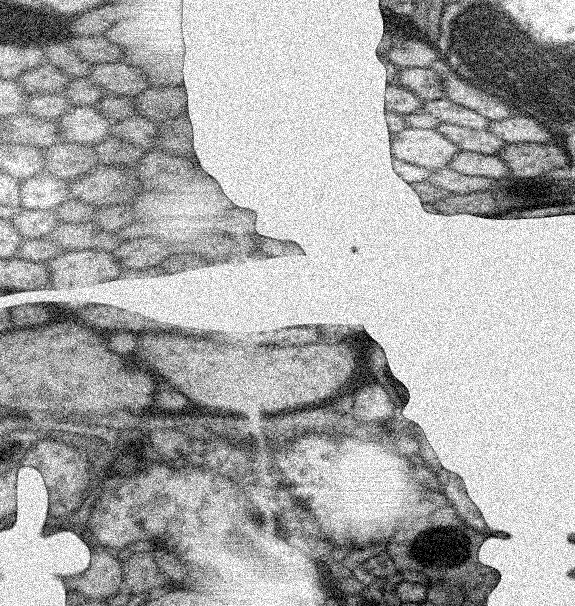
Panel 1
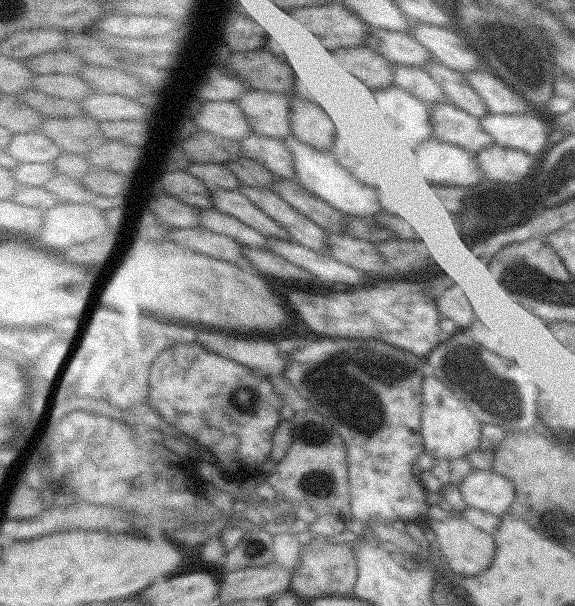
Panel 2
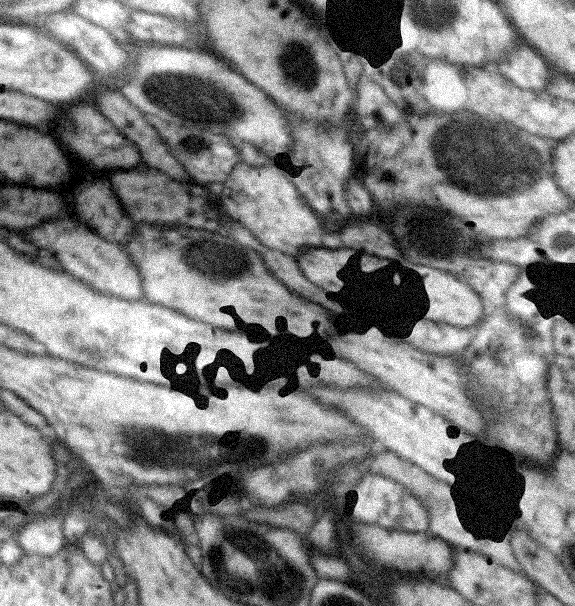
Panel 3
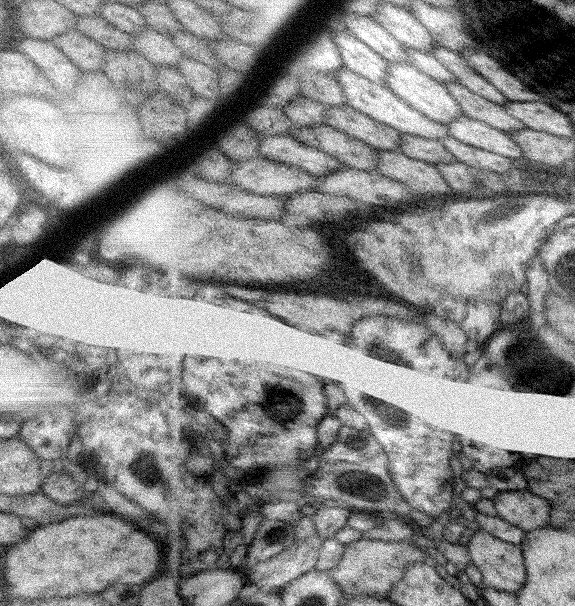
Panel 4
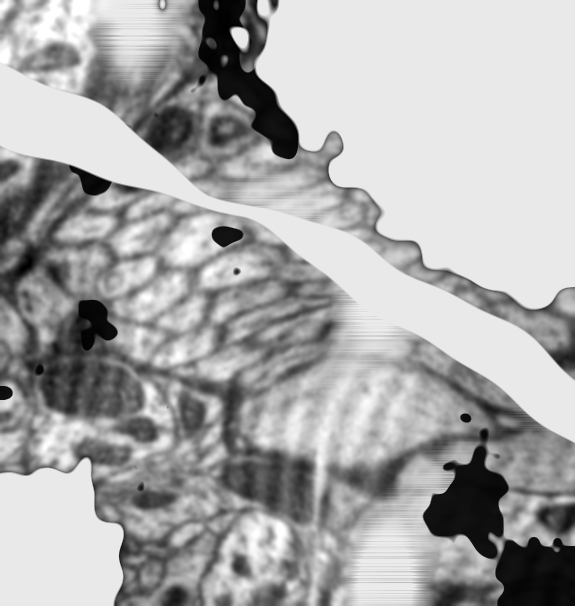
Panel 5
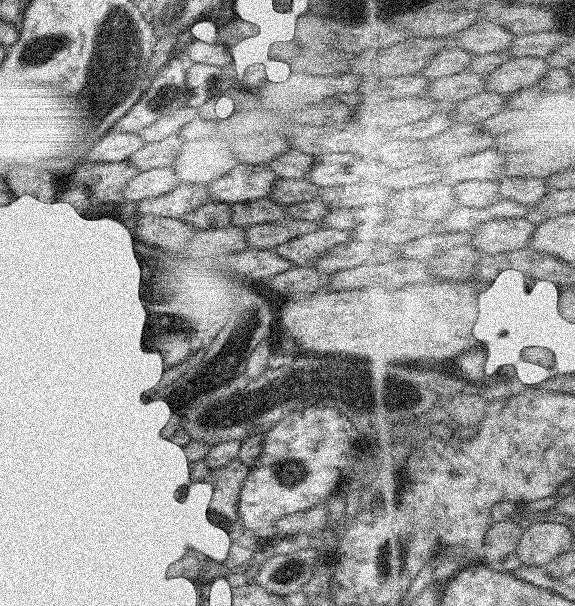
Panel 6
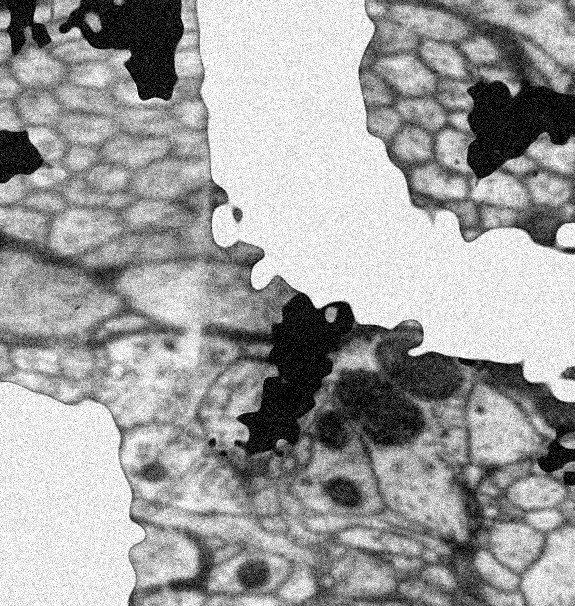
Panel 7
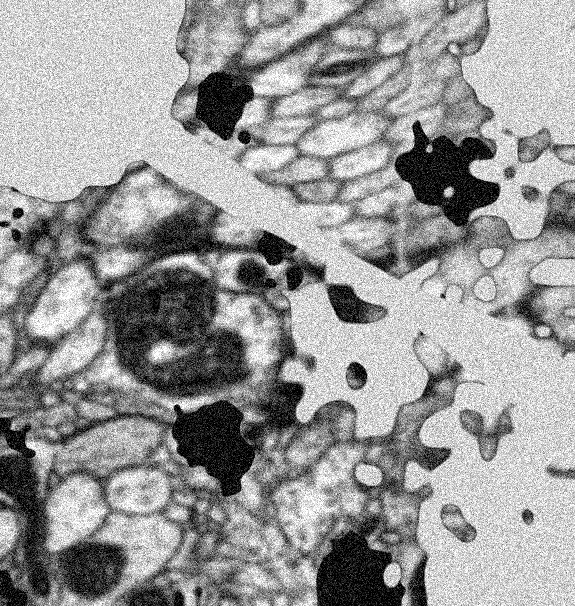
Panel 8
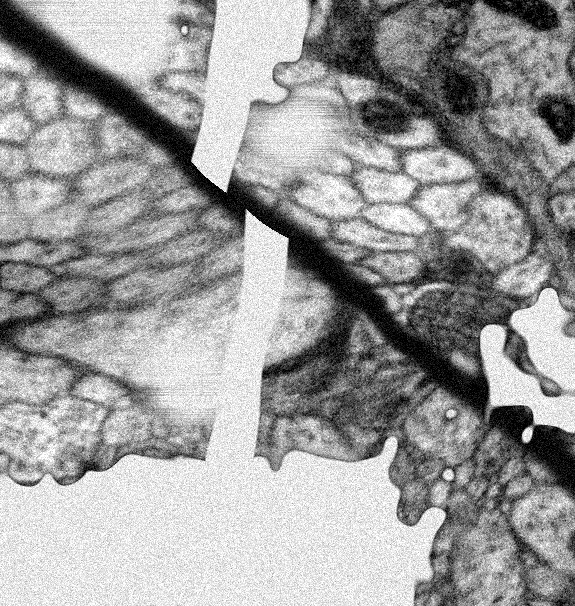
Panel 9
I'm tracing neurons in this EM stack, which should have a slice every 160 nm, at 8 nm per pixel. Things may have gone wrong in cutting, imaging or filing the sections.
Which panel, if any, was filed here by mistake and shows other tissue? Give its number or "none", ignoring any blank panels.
3

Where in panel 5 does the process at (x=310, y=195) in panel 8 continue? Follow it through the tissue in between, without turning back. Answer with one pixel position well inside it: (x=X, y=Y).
(x=191, y=313)

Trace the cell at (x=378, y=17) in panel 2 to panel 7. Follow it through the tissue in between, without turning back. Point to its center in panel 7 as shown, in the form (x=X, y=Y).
(x=446, y=59)

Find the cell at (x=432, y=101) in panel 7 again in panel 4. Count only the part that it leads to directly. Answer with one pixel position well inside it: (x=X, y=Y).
(x=370, y=33)

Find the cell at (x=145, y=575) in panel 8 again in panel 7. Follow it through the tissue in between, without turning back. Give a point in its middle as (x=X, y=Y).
(x=517, y=545)

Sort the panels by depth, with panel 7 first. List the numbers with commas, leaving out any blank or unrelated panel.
7, 2, 4, 1, 6, 5, 9, 8

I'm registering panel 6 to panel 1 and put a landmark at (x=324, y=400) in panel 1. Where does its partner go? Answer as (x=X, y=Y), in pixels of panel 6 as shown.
(x=304, y=357)

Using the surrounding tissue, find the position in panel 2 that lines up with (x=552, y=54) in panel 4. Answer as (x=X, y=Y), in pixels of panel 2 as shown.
(x=527, y=52)

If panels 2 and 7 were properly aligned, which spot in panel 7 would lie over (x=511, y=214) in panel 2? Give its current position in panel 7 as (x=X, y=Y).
(x=544, y=234)

